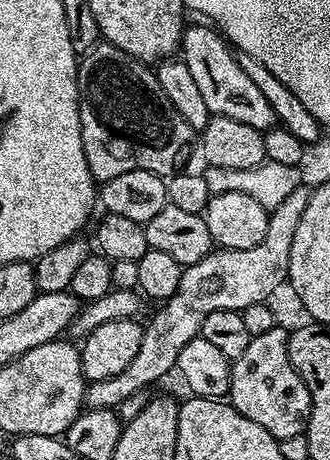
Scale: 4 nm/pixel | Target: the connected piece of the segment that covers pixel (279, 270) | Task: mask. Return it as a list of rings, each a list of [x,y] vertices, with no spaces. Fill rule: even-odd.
[[[299,187],[286,196],[280,207],[269,210],[268,231],[264,231],[264,239],[260,239],[256,247],[215,247],[207,257],[200,259],[200,263],[185,266],[176,295],[165,301],[159,308],[162,310],[150,322],[145,322],[140,351],[136,351],[132,363],[128,363],[128,367],[124,367],[120,375],[112,375],[112,379],[89,382],[86,387],[85,408],[115,410],[124,399],[142,390],[149,390],[149,385],[156,384],[161,377],[166,377],[169,373],[173,374],[180,351],[184,351],[184,343],[201,334],[204,319],[212,311],[240,311],[244,307],[252,307],[252,303],[269,302],[270,296],[281,285],[287,284],[292,239],[296,235],[296,227],[300,227],[300,215],[304,215],[304,207],[308,207],[310,195],[309,188]]]

